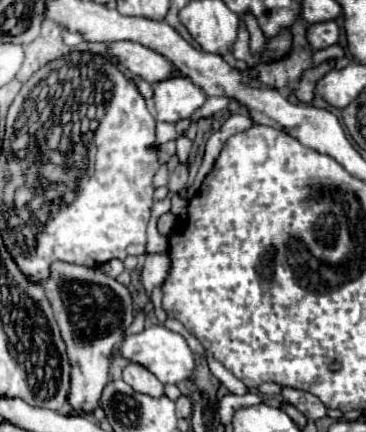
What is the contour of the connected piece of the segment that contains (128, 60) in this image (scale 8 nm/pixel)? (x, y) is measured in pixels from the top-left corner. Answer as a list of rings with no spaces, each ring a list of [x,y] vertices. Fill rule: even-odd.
[[[117,41],[109,45],[109,55],[115,57],[131,73],[143,77],[147,83],[159,83],[171,79],[175,73],[173,63],[161,53],[133,41]]]

